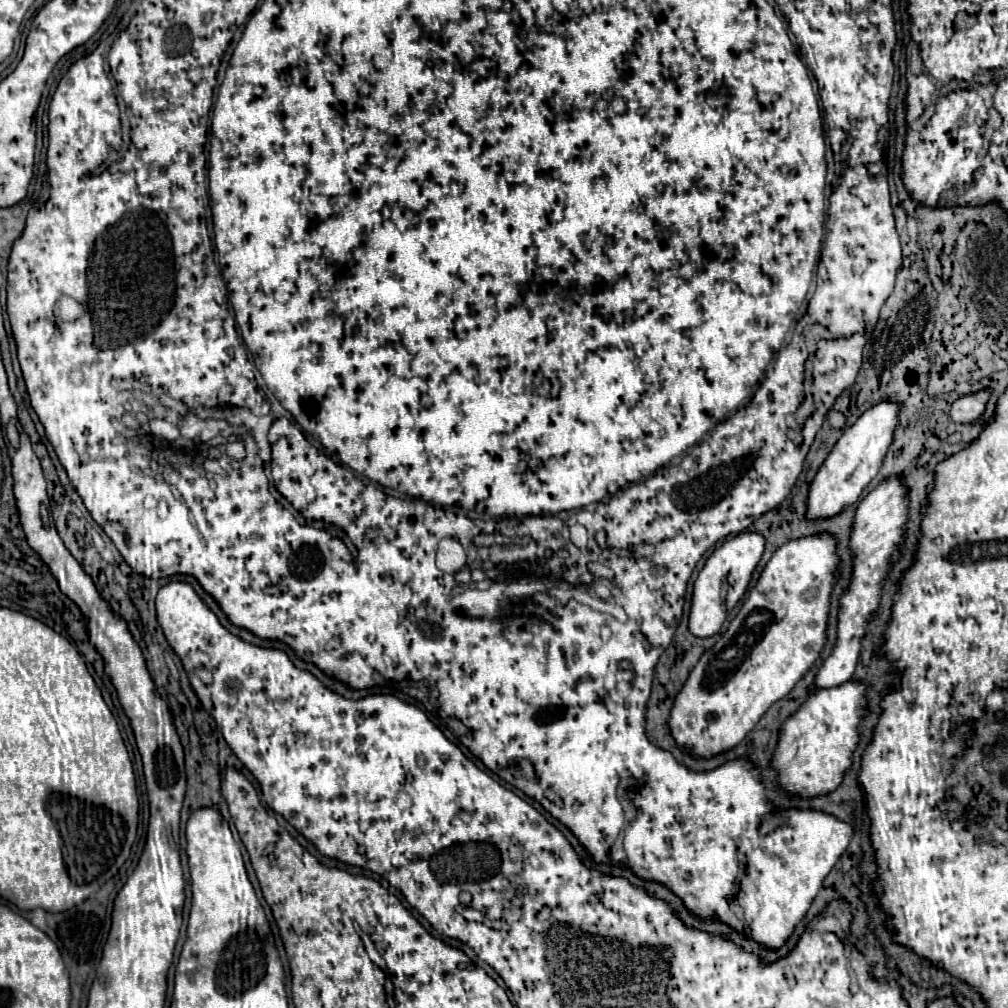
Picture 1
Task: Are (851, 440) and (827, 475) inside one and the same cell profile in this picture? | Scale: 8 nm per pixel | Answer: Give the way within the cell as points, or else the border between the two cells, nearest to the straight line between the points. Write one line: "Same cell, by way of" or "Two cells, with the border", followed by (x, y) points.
Same cell, by way of (845, 468)

